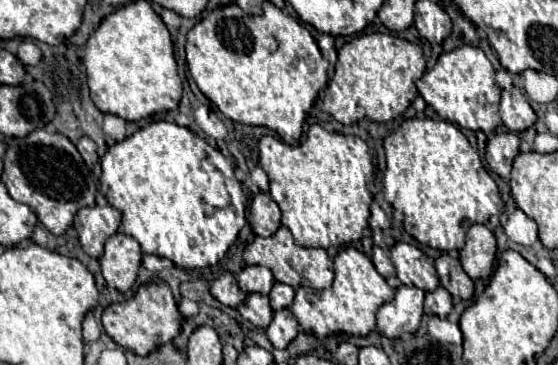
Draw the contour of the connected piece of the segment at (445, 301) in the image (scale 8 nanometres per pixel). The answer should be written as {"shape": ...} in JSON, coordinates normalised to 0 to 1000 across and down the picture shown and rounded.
{"shape":[[[785,784],[774,800],[763,800],[763,827],[760,827],[760,855],[767,866],[789,866],[799,871],[810,849],[810,811],[803,805],[803,795],[796,795],[792,784]]]}

